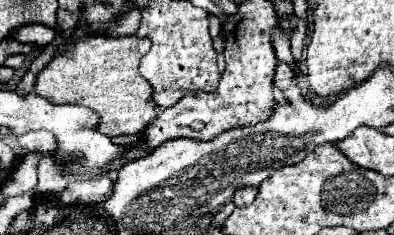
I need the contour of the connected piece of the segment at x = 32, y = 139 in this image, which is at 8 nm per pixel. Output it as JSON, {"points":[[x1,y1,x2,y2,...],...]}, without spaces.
{"points":[[33,131,27,135,21,135,19,145,23,151,35,151,35,153,51,153,55,149,55,141,51,133,45,131]]}

